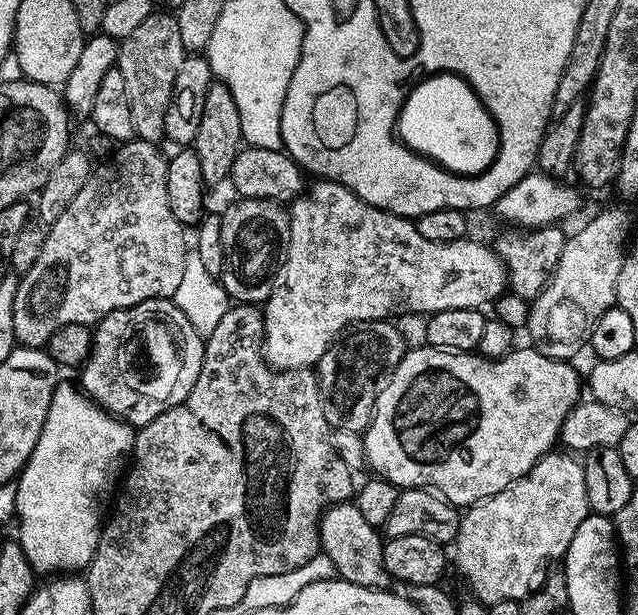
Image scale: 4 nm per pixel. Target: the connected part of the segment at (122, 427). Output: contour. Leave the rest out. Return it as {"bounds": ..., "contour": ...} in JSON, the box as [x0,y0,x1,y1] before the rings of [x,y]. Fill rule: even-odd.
{"bounds":[16,383,135,575],"contour":[[[60,383],[52,395],[52,403],[48,407],[48,419],[44,419],[44,431],[40,431],[40,439],[36,439],[36,447],[28,459],[28,463],[23,467],[21,473],[16,478],[16,522],[18,521],[18,533],[16,539],[24,547],[24,555],[28,555],[28,563],[34,568],[35,574],[50,573],[46,575],[70,575],[75,571],[82,571],[89,566],[92,558],[96,555],[96,547],[100,543],[102,526],[104,524],[104,513],[102,517],[102,501],[106,501],[115,496],[120,482],[124,477],[124,470],[131,460],[134,451],[135,430],[124,421],[119,421],[111,413],[101,409],[95,401],[91,401],[77,384],[66,385]]]}

